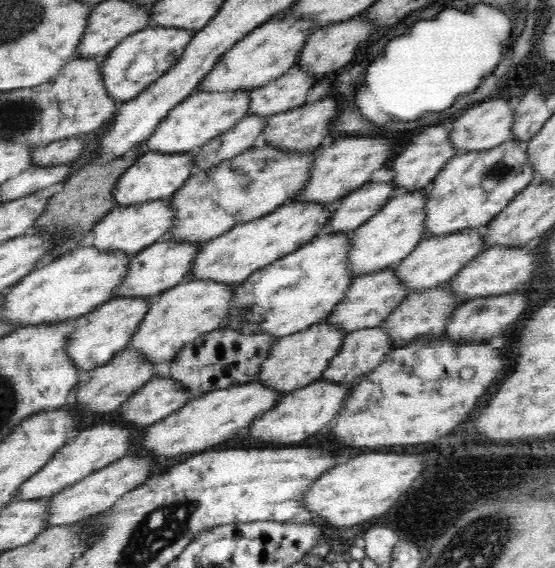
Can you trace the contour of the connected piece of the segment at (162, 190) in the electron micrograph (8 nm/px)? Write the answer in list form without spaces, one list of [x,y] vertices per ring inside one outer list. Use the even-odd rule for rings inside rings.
[[[144,151],[131,162],[131,166],[127,167],[115,182],[111,190],[113,206],[137,206],[155,201],[170,203],[175,191],[179,190],[179,187],[183,186],[185,180],[193,173],[191,166],[193,166],[191,154],[161,154]]]

